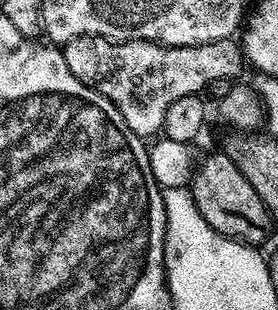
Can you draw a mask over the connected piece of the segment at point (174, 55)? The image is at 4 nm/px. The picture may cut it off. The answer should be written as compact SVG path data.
M75 36L63 45L66 66L70 66L70 74L78 78L86 86L90 86L103 96L122 114L126 126L134 130L141 138L155 137L164 127L166 106L178 98L195 96L218 80L235 81L246 68L246 57L243 47L235 39L206 42L205 44L158 44L155 40L121 40L113 42L104 36Z

